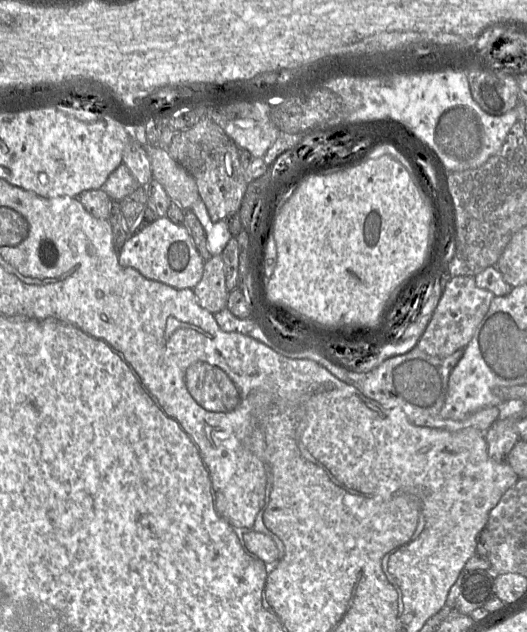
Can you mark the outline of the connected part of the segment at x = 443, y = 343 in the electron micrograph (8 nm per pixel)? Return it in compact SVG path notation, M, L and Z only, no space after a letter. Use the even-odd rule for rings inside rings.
M452 277L447 282L431 320L416 347L427 355L435 357L445 357L458 349L464 349L486 315L494 297L495 295L489 290L479 288L474 277Z

